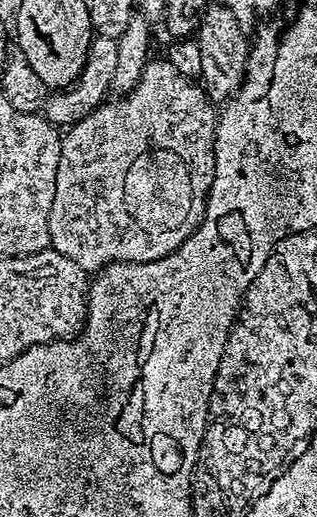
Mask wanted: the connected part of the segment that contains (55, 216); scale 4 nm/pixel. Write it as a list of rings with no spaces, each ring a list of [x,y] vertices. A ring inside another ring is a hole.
[[[181,75],[185,83],[177,83],[169,99],[169,109],[167,113],[155,113],[155,115],[145,115],[145,113],[101,113],[101,111],[92,110],[86,113],[76,125],[70,126],[62,134],[61,143],[61,163],[57,163],[57,191],[53,191],[53,207],[49,207],[49,239],[50,248],[56,249],[61,255],[69,255],[73,263],[77,263],[82,269],[88,271],[98,271],[104,265],[112,261],[152,261],[165,255],[169,255],[185,240],[193,230],[196,229],[199,222],[203,220],[203,212],[207,210],[207,194],[211,192],[211,184],[215,178],[215,123],[217,120],[217,109],[210,97],[207,96],[207,90],[203,88],[198,80]],[[147,145],[167,145],[175,151],[177,157],[185,159],[185,165],[167,165],[167,169],[157,169],[155,179],[131,179],[133,175],[127,175],[127,169],[133,161],[133,157],[143,151]]]

